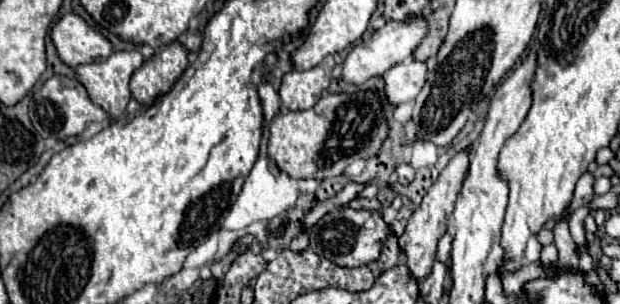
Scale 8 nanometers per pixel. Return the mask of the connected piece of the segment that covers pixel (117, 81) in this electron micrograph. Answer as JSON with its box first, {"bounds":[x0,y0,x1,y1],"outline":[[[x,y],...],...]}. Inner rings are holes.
{"bounds":[77,49,143,119],"outline":[[[129,49],[129,51],[115,51],[109,59],[105,61],[95,61],[95,63],[87,63],[87,65],[79,65],[77,67],[77,77],[79,81],[85,85],[89,99],[99,105],[111,119],[119,117],[129,99],[131,99],[131,91],[129,91],[129,79],[133,75],[133,71],[137,67],[141,67],[143,63],[143,55],[139,49]]]}

